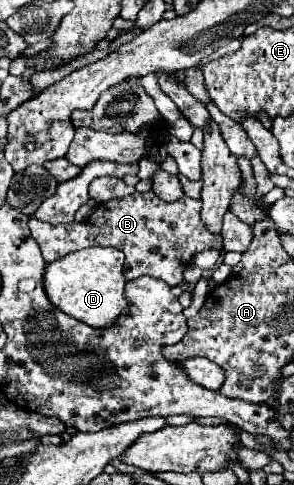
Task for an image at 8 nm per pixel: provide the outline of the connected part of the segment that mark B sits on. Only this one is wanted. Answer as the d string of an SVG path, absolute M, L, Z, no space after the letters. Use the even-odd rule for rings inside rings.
M154 192L130 194L124 198L114 198L102 202L96 212L84 222L72 224L46 224L38 218L28 220L28 228L38 242L46 262L58 260L68 252L88 248L88 246L112 246L126 254L124 276L126 280L136 280L138 276L156 276L170 286L182 284L182 272L190 264L196 252L218 248L222 250L222 238L212 236L200 222L200 200L188 196L176 202L162 202Z

